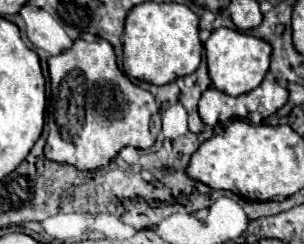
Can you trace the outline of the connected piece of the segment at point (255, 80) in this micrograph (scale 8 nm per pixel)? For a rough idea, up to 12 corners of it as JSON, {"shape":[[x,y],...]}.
{"shape":[[218,28],[204,42],[212,84],[230,96],[260,86],[272,46]]}

